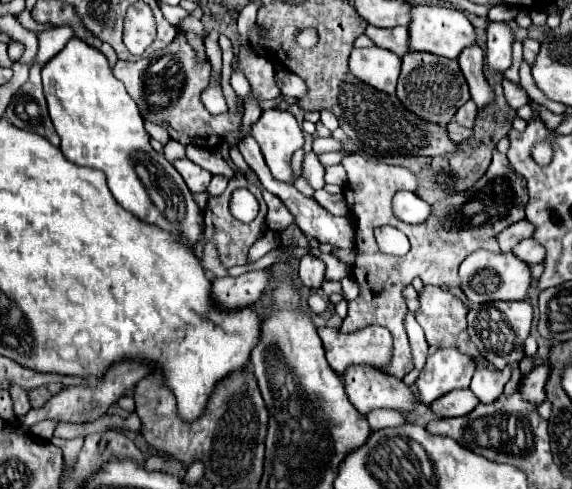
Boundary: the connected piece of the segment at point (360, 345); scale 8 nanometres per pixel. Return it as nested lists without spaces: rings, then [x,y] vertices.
[[[322,326],[318,334],[324,342],[328,364],[342,374],[350,364],[368,364],[382,368],[390,360],[392,336],[382,326],[366,326],[352,334]]]

